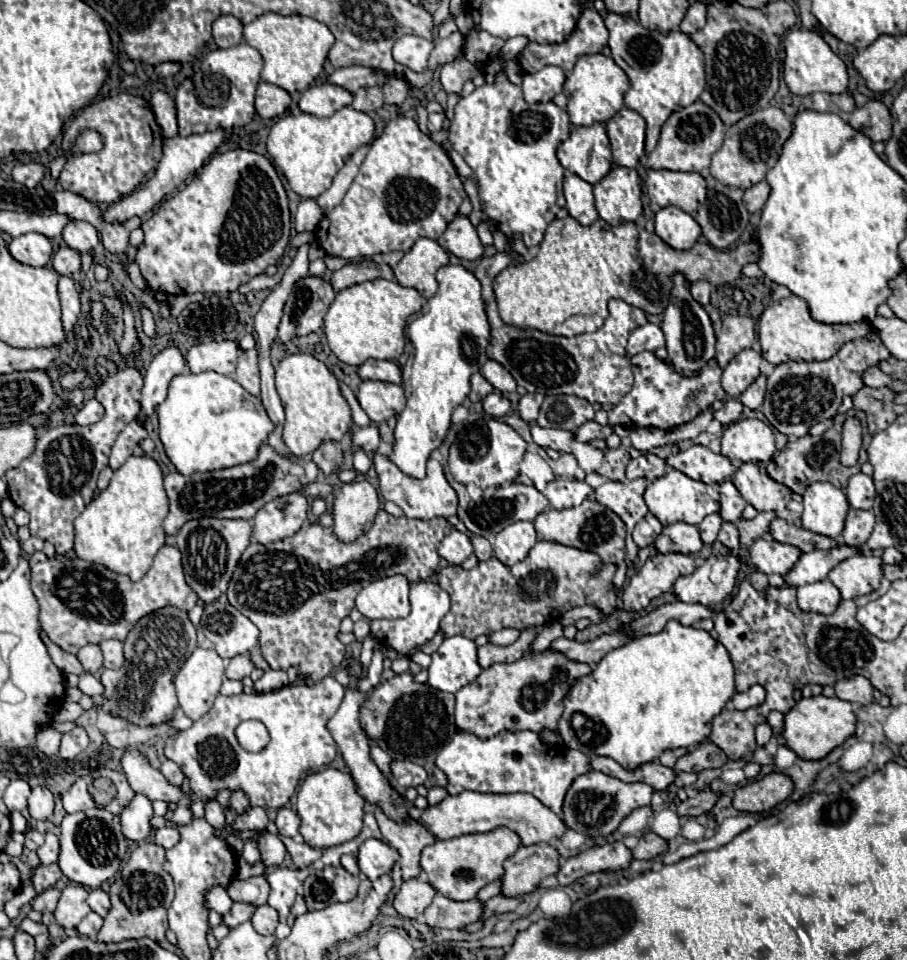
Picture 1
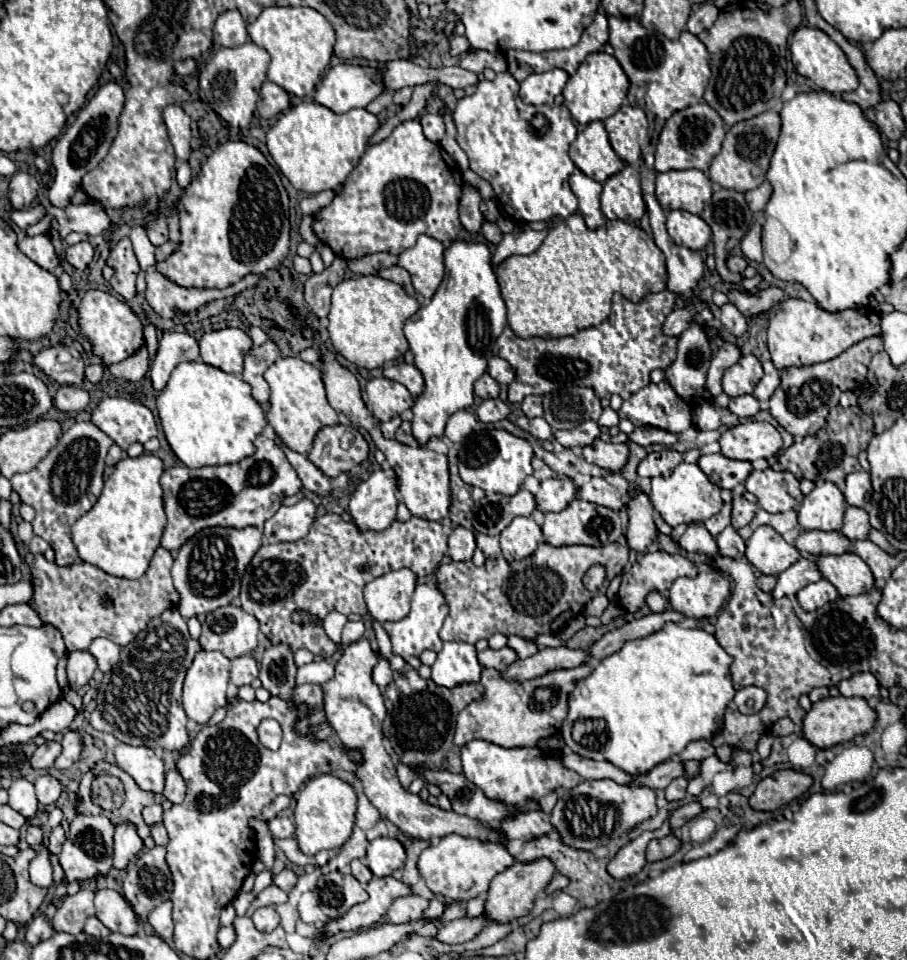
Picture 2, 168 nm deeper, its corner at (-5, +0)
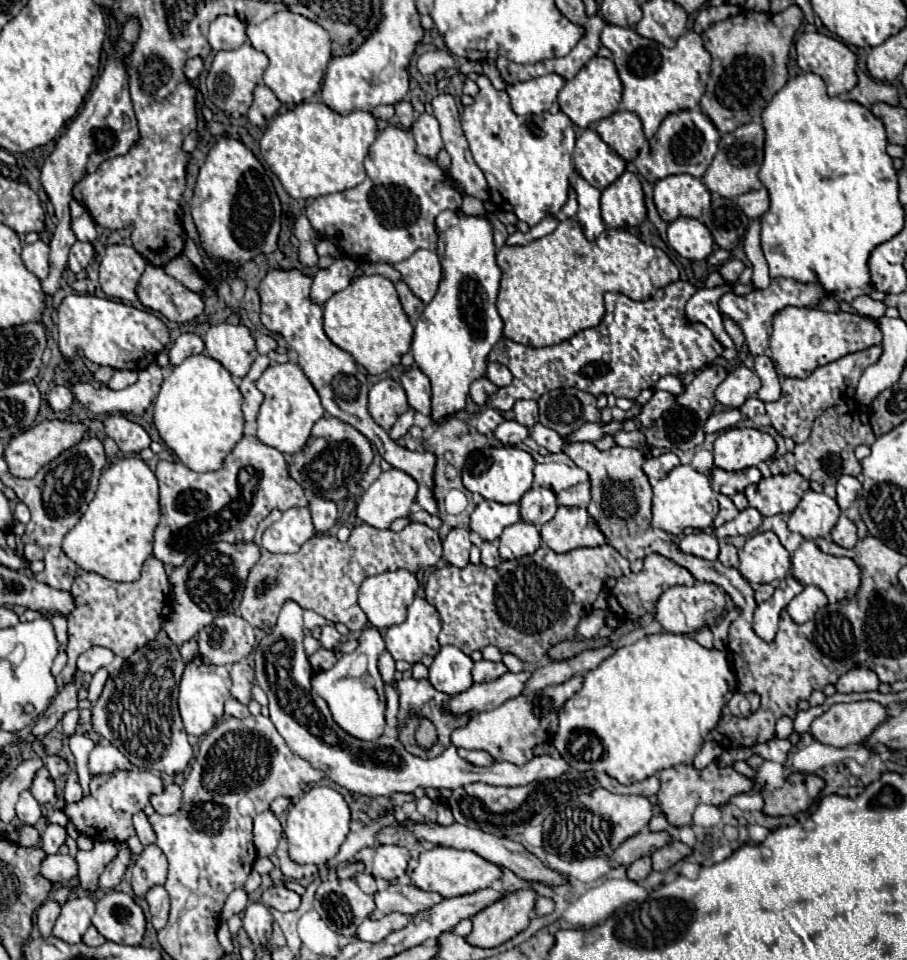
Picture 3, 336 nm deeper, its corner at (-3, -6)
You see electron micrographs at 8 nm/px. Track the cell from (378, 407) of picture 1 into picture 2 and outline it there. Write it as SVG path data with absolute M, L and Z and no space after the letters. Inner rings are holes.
M372 378L366 384L366 400L368 400L370 412L380 422L400 416L414 402L410 392L402 384L388 378Z

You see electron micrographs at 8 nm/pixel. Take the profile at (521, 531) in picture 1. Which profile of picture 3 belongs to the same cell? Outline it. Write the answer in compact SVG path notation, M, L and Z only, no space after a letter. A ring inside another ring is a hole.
M518 522L508 526L500 536L500 558L516 560L534 554L540 548L540 532L534 524Z

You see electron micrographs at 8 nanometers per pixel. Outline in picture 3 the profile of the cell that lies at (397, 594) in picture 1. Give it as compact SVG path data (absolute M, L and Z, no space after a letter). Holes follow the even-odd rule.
M394 570L370 576L358 592L360 608L376 628L390 628L406 620L406 608L414 600L418 580L410 570Z

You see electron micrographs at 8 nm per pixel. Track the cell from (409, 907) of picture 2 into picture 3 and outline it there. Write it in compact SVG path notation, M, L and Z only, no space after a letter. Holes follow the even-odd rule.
M398 912L388 914L388 916L384 916L384 918L380 918L380 920L366 918L366 920L358 926L356 938L366 940L366 942L380 942L380 940L384 940L388 934L392 934L392 932L396 932L396 930L402 930L402 928L408 924L408 920L410 920L408 916L398 914Z

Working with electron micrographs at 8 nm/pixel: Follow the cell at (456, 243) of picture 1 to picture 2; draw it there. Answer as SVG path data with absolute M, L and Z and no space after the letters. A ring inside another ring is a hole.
M464 186L464 192L462 192L462 198L460 198L460 222L462 222L462 228L470 234L478 234L480 232L480 226L484 222L484 216L480 212L480 194L470 188L470 186Z

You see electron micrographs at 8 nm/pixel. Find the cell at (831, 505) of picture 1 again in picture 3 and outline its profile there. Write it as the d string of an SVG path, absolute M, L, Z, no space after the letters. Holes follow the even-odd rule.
M808 490L796 510L790 514L788 528L790 532L796 532L806 540L816 540L830 534L840 514L842 510L838 508L834 498L826 496L824 492L818 494L814 490Z

